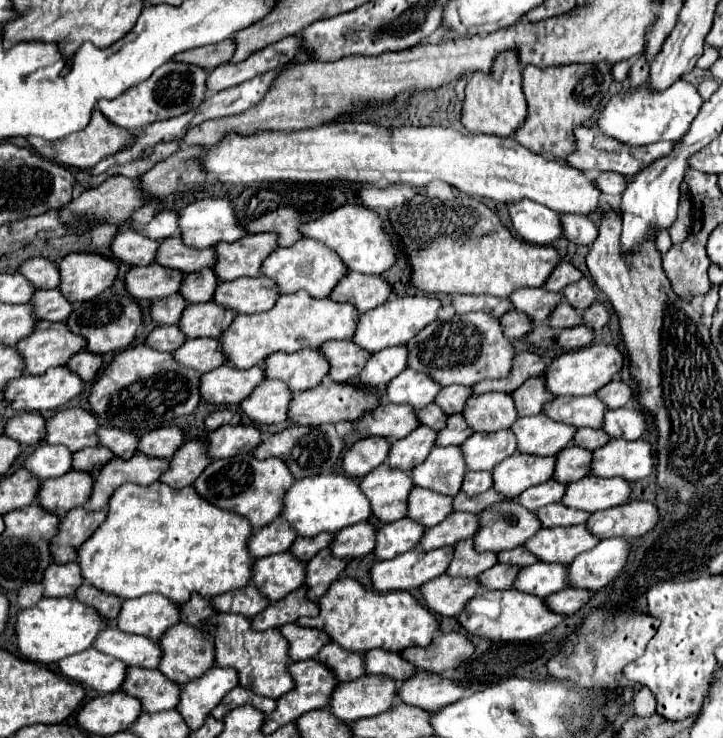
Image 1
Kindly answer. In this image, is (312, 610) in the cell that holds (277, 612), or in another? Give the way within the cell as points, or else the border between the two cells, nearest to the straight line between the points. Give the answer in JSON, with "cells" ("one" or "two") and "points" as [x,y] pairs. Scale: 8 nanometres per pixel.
{"cells":"one","points":[[297,603]]}

